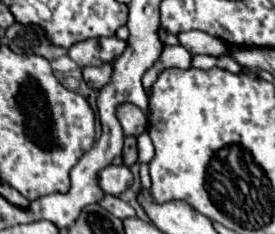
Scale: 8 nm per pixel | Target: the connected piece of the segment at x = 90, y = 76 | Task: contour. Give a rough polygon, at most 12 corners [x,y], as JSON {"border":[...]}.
{"border":[[113,64],[83,68],[83,80],[93,90],[111,82]]}

